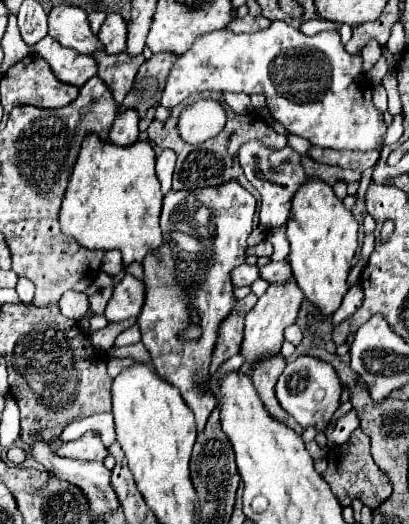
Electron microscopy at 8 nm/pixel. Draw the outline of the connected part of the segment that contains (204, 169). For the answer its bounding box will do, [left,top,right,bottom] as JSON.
[149,105,287,246]

